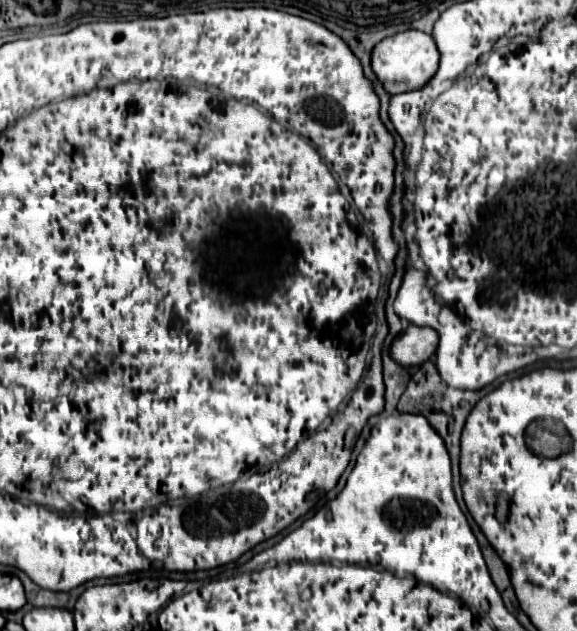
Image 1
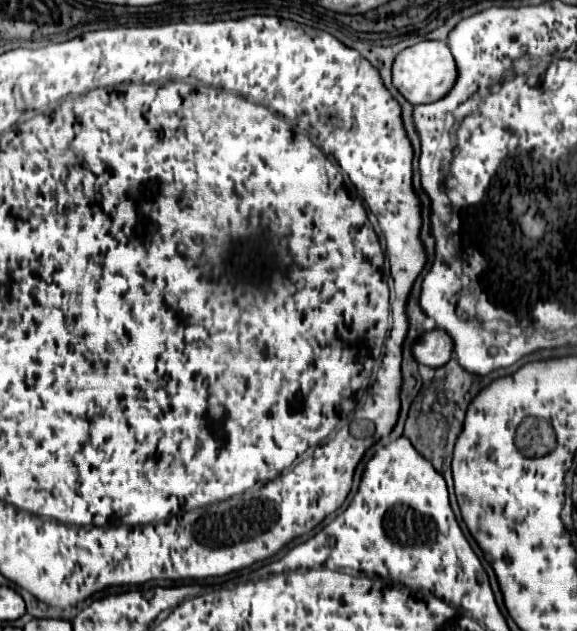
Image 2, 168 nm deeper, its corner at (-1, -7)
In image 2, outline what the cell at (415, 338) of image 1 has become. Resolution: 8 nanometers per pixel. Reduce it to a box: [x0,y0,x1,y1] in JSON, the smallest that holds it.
[413,328,453,368]

